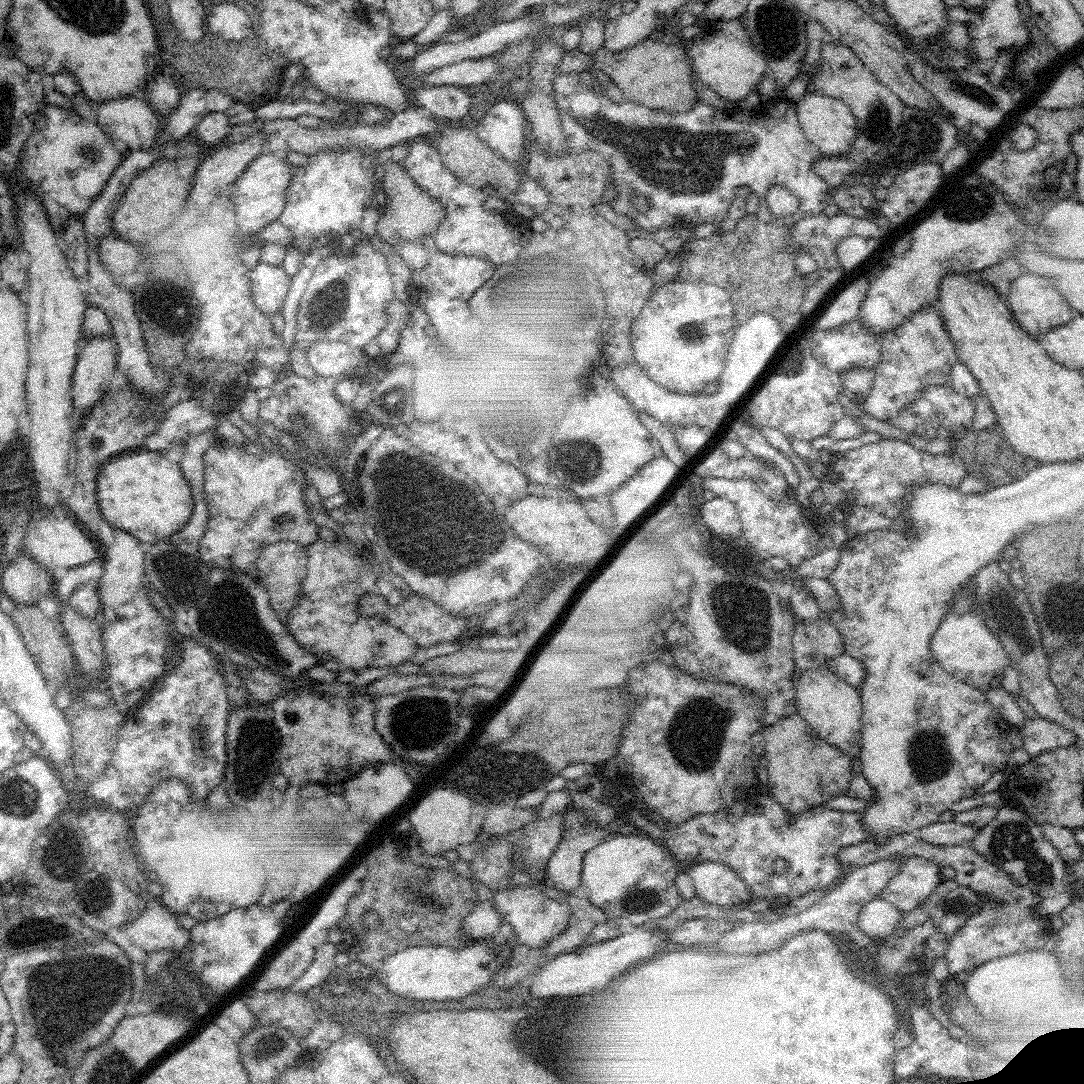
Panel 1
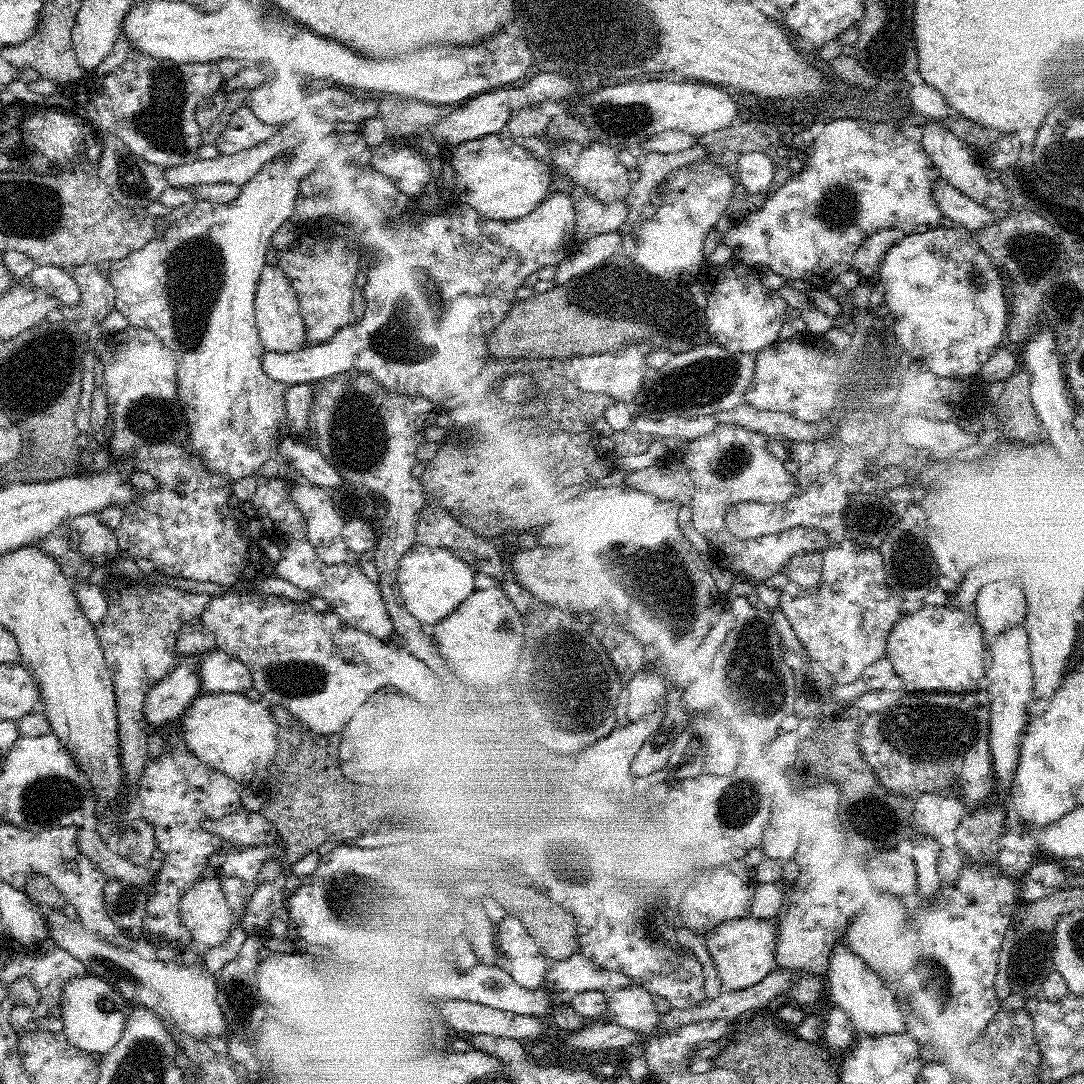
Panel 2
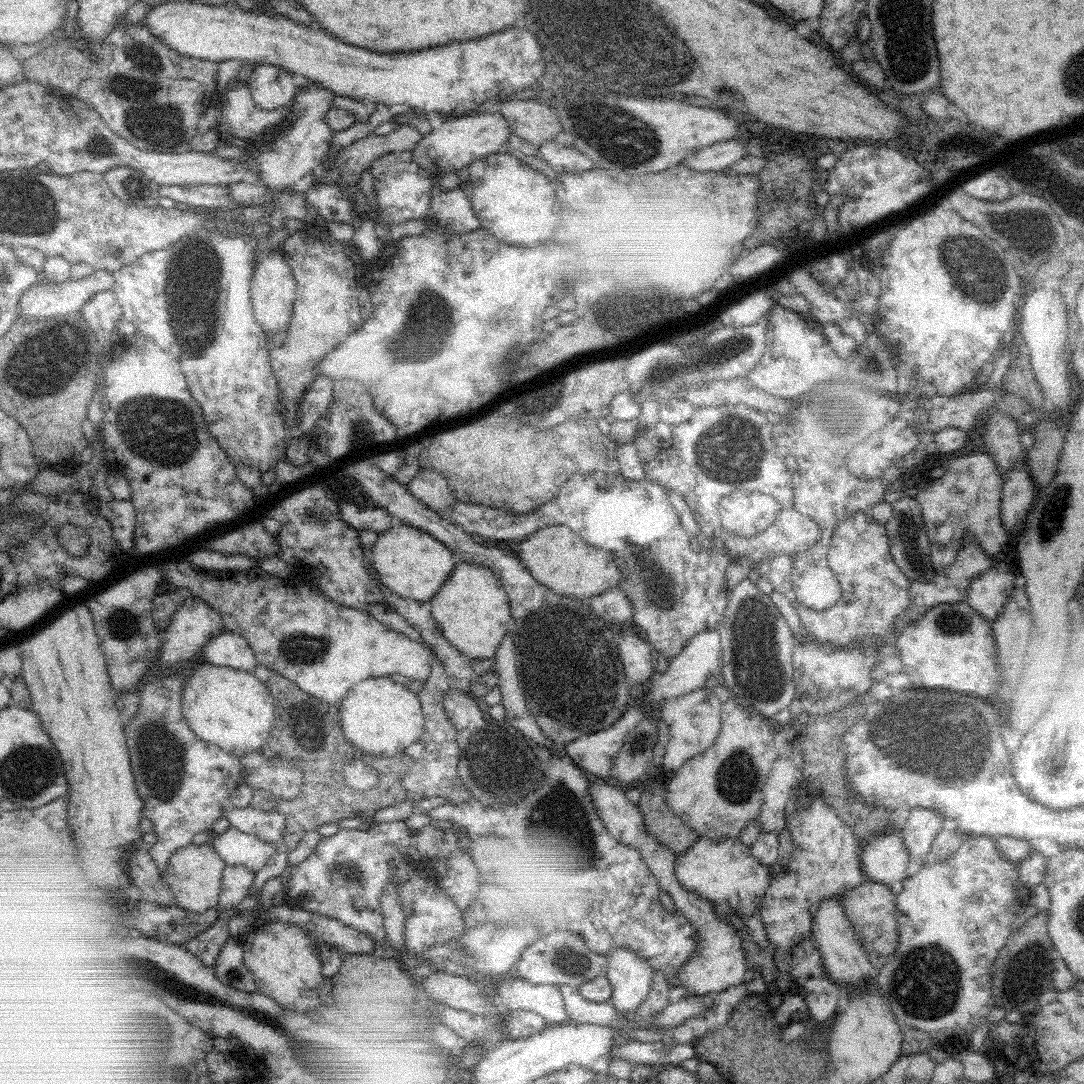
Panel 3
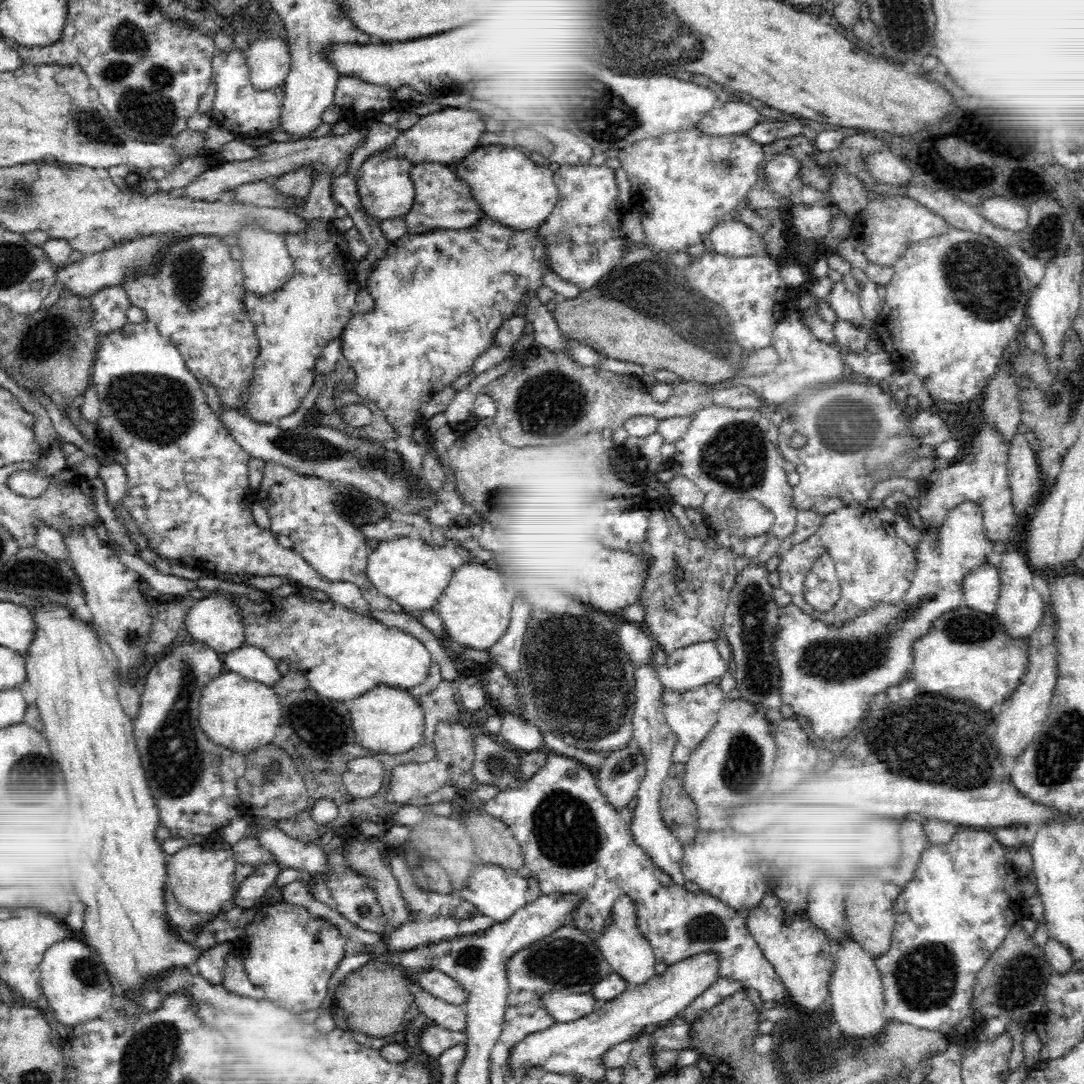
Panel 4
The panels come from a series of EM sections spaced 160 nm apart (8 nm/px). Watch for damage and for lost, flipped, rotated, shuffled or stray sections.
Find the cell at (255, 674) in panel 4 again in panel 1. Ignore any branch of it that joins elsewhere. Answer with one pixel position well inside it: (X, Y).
(840, 349)

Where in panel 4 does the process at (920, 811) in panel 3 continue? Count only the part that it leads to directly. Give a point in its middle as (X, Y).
(912, 836)

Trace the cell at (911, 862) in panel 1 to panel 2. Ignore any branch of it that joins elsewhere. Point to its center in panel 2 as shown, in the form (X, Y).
(244, 131)

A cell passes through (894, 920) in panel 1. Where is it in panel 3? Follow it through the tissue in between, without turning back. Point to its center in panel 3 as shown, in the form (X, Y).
(273, 89)

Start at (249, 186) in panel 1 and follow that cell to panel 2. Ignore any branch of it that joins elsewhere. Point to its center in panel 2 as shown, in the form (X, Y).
(744, 949)

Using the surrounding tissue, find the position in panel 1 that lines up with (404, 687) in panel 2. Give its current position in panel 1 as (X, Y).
(674, 395)

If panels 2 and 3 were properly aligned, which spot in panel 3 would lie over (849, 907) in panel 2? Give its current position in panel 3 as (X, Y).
(840, 898)

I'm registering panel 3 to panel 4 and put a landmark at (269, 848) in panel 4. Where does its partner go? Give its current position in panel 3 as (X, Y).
(264, 837)

